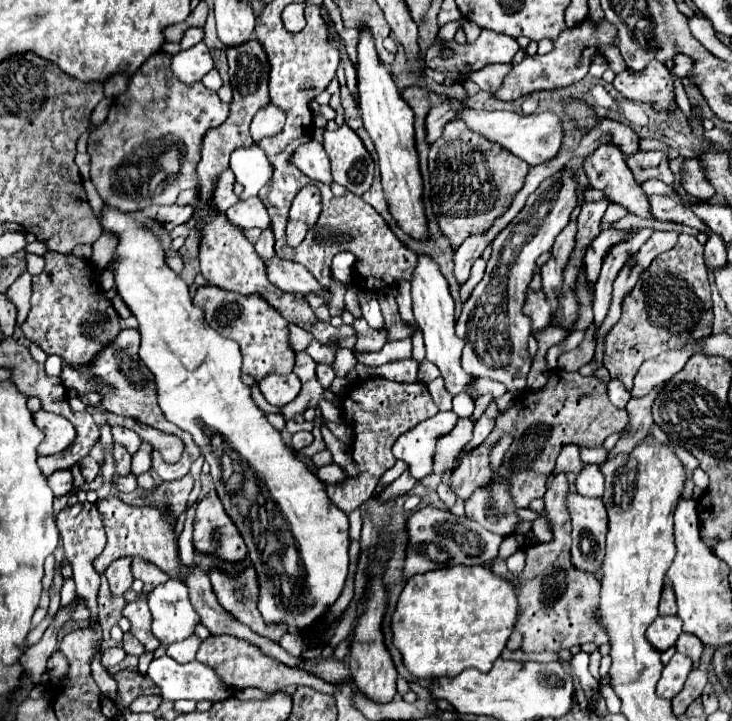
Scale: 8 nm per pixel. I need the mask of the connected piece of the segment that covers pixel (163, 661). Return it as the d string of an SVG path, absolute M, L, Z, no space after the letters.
M164 655L150 663L146 675L158 685L162 697L172 701L208 699L214 703L232 695L230 689L224 689L216 673L212 673L212 669L208 669L196 659L182 665L172 657Z

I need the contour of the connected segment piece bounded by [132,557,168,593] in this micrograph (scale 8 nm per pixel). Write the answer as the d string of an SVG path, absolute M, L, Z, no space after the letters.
M140 557L132 559L132 575L134 575L134 579L140 579L144 583L144 593L148 593L156 585L168 581L168 575L164 571L160 571L154 565L146 565L146 561L142 561Z

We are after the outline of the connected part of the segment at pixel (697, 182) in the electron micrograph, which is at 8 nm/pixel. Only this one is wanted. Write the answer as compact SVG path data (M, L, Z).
M696 159L684 163L682 187L698 199L710 199L714 195L714 189L712 185L708 185L708 181L704 181L704 173L700 171L700 163Z

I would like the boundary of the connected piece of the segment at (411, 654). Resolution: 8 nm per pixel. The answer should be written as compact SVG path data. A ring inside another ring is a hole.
M448 567L414 575L392 615L392 643L416 679L452 679L464 669L488 673L500 657L516 621L514 587L486 567Z

